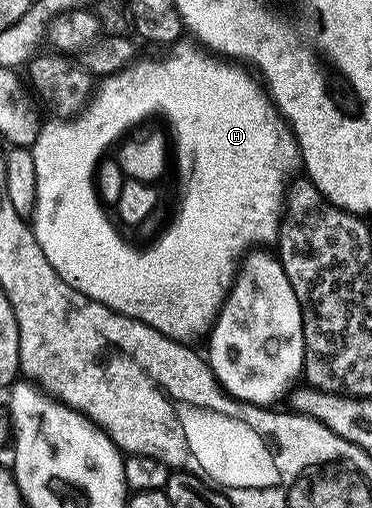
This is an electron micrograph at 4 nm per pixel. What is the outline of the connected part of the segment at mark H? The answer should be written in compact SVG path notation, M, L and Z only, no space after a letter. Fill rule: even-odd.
M184 39L173 44L165 52L169 53L157 61L133 60L122 71L103 78L95 86L88 104L75 117L45 120L36 142L30 147L34 155L34 171L38 175L36 207L30 224L38 239L38 247L42 247L42 255L50 259L50 267L54 267L74 291L82 291L82 295L91 301L138 319L154 327L154 331L162 331L162 335L185 343L196 343L199 337L201 340L211 333L233 287L238 266L252 249L251 245L268 247L271 241L273 244L279 238L280 219L293 180L292 172L302 165L296 136L267 88L240 66L243 64L231 65L231 60L201 48ZM154 109L166 111L178 123L182 161L188 161L188 153L192 153L196 167L182 205L182 215L156 249L144 253L142 259L118 239L118 231L122 229L120 213L96 187L90 185L90 169L104 143L108 143L122 127Z

